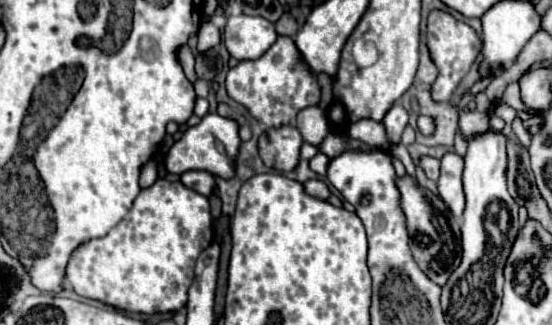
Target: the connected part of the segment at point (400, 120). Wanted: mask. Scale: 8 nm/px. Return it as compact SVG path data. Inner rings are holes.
M394 104L394 108L384 116L382 124L386 126L386 132L388 132L390 140L400 142L400 134L408 124L408 112L400 104Z

